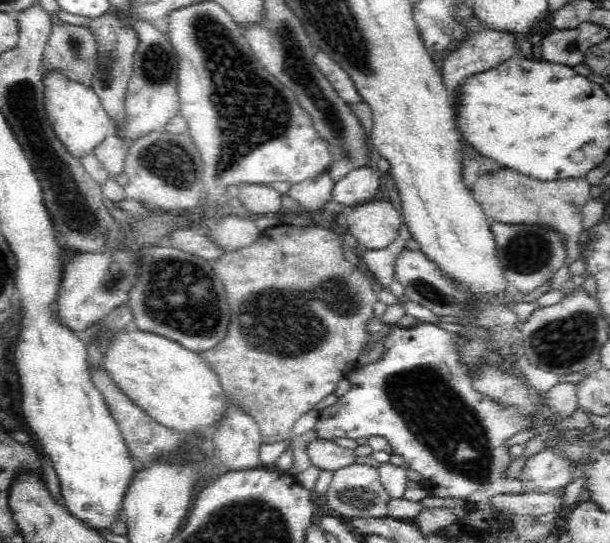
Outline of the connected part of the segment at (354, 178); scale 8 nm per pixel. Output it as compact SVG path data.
M375 169L350 173L332 188L331 200L342 203L347 209L370 202L378 194L378 186L382 175Z

